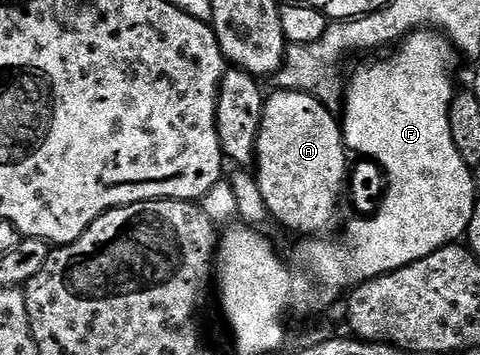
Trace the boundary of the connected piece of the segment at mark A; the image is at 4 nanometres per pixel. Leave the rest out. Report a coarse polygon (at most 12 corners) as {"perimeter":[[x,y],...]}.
{"perimeter":[[305,90],[266,97],[255,177],[303,236],[347,182],[338,115]]}

